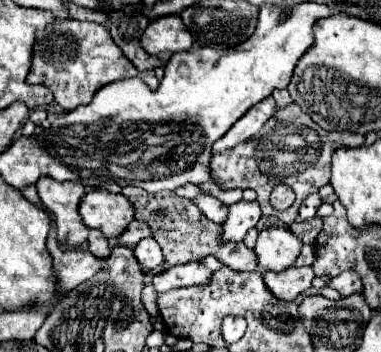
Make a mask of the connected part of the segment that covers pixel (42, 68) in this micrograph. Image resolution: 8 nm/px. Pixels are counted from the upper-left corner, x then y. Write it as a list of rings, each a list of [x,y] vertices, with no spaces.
[[[55,21],[45,27],[43,33],[37,33],[37,43],[31,59],[31,71],[26,82],[31,85],[44,85],[53,91],[55,103],[65,111],[73,111],[81,105],[91,103],[95,91],[103,85],[113,83],[125,77],[141,77],[129,59],[119,51],[109,31],[103,25],[87,21]]]

